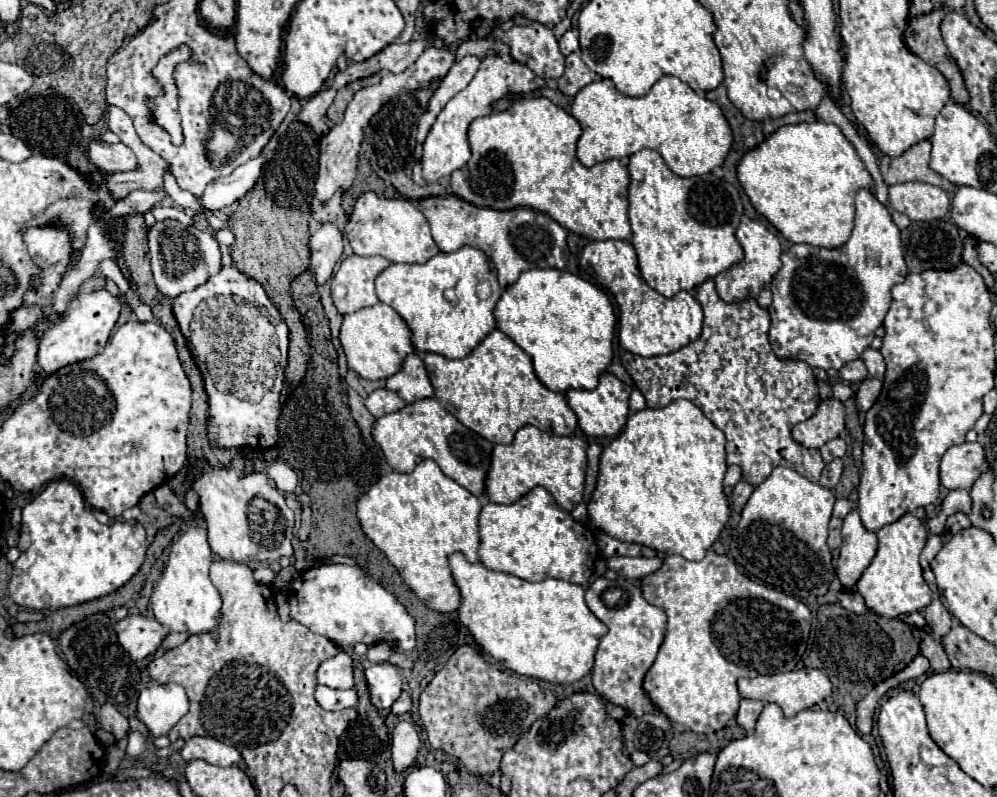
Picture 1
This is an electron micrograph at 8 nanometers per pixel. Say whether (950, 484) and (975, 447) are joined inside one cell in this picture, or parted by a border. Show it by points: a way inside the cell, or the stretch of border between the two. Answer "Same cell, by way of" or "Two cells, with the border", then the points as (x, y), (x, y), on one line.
Same cell, by way of (952, 470), (965, 447)

